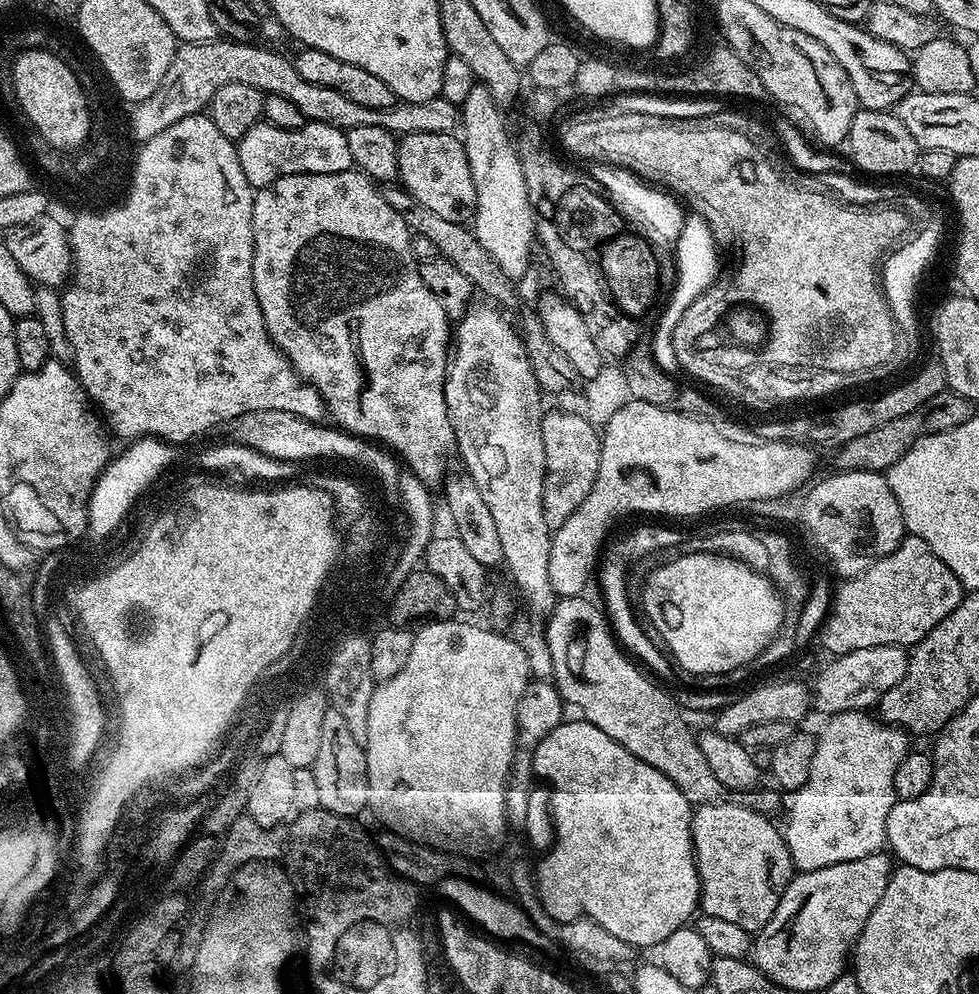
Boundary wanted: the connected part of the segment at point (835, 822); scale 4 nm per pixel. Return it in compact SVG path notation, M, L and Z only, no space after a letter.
M867 711L842 712L833 715L827 721L829 724L825 726L824 733L819 733L816 742L814 763L810 765L810 778L806 778L806 786L802 786L797 792L791 793L791 796L788 798L788 825L783 825L782 831L784 833L784 841L788 844L788 849L792 855L793 865L801 872L822 870L826 866L834 866L838 862L850 862L858 858L866 858L866 854L874 854L885 847L886 818L898 799L894 790L894 770L898 770L898 762L902 762L902 758L908 755L910 751L910 745L908 745L910 736L903 728L885 724L883 720L875 715L872 715L873 717L868 715L872 714L869 714Z

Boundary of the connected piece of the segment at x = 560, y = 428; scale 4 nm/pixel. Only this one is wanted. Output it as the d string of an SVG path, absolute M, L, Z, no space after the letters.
M545 411L542 424L542 440L546 450L546 474L544 475L544 513L549 525L559 526L592 492L594 478L598 474L601 433L579 411Z

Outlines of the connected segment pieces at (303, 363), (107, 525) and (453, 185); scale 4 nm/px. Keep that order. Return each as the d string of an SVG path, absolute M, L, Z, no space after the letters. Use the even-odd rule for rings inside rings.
M359 170L346 172L303 172L297 176L283 176L270 186L259 189L252 198L252 225L256 235L254 246L254 294L258 298L258 306L262 310L262 318L270 338L284 357L292 363L292 368L307 384L313 384L318 394L324 399L324 406L329 417L333 416L335 427L353 436L367 438L387 446L403 463L407 471L415 475L427 486L439 485L445 479L448 468L448 455L453 455L456 448L456 430L452 425L452 414L444 394L444 383L448 375L450 363L450 345L454 340L454 328L448 319L446 310L442 308L438 298L430 294L430 290L422 282L420 264L412 253L413 233L409 231L402 215L398 214L383 198L381 189L374 181ZM362 348L368 348L372 356L380 356L380 366L388 366L388 388L380 386L380 394L392 398L392 406L386 408L386 414L364 414L364 396L370 390L370 372L364 362Z
M140 437L125 448L127 449L120 456L115 455L101 472L88 499L88 523L90 532L96 536L101 533L102 536L109 535L118 518L128 516L124 504L130 502L132 492L143 492L158 470L167 471L180 456L179 449L174 444L156 437Z
M406 133L399 137L398 180L414 200L449 222L467 225L476 214L476 191L464 141L446 133Z

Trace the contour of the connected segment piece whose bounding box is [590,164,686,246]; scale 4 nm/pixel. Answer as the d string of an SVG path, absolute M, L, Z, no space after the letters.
M592 164L590 170L592 170L593 178L597 180L595 183L603 189L608 199L625 217L631 218L633 216L636 219L637 226L641 228L639 231L653 245L674 246L678 243L685 222L686 208L673 193L643 180L641 176L636 176L625 168L615 168L609 164Z

